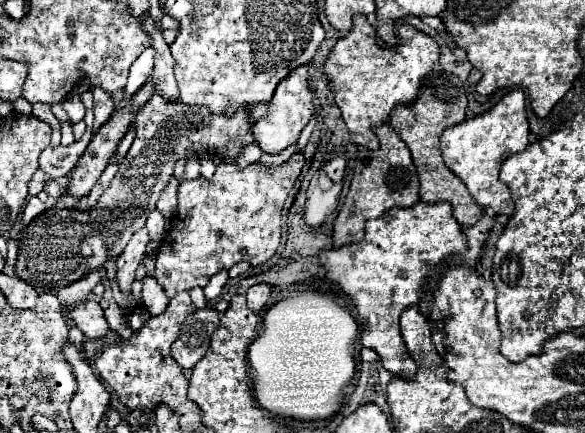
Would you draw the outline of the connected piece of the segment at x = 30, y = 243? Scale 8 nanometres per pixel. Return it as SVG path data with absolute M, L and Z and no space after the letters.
M154 94L136 114L136 138L120 162L114 182L110 182L98 200L98 206L88 210L50 208L22 228L16 276L36 290L62 288L84 278L92 270L104 266L106 258L118 258L136 228L146 224L146 216L156 208L178 158L216 152L230 162L252 142L248 110L238 110L232 118L214 116L206 108L164 102Z

